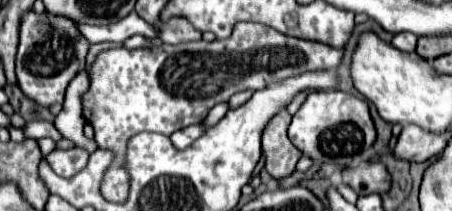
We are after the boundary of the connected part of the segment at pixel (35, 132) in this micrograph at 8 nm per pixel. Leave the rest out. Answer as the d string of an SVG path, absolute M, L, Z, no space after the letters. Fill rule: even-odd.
M30 120L30 122L26 122L24 136L26 138L34 138L34 140L44 138L44 136L50 136L56 142L62 138L62 134L58 134L56 126L52 122L46 122L46 120Z

